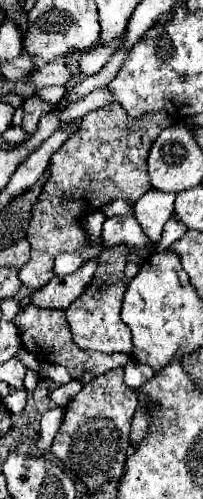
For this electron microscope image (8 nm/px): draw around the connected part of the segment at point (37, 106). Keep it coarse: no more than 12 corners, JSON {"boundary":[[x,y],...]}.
{"boundary":[[38,95],[24,101],[22,127],[28,139],[44,113],[60,109],[60,101],[48,103]]}

